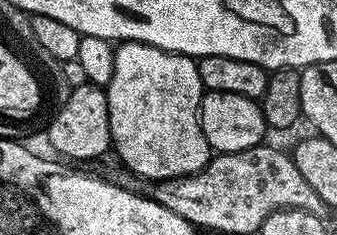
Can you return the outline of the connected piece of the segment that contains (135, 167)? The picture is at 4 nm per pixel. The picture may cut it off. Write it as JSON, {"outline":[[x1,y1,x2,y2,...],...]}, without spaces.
{"outline":[[120,43,114,53,114,65,112,66,112,76,107,85,108,93,108,116,110,117,110,133,112,134,112,147,120,154,120,159,136,175,141,175,147,181,163,181,166,179,181,179,184,175,196,175,208,164,210,158,210,148,206,137,200,128,200,101,206,92,202,81,198,77,196,68,197,60,191,55,180,55,176,51,163,51,154,45,145,43]]}

